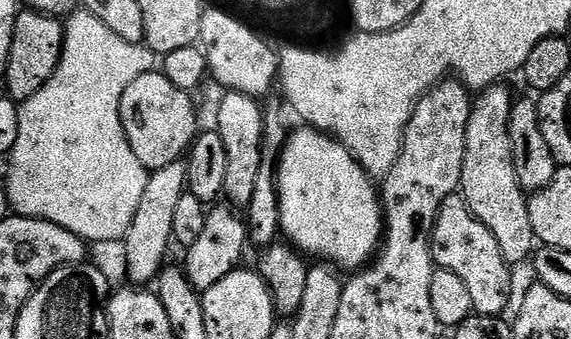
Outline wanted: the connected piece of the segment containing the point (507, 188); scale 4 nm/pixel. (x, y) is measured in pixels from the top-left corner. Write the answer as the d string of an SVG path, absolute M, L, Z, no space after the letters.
M506 84L489 86L473 99L468 120L468 136L466 137L466 151L464 152L464 172L460 193L468 208L496 236L496 244L500 244L500 256L512 268L518 268L521 262L529 263L536 249L536 239L532 220L528 216L527 191L522 189L520 180L516 180L516 164L512 164L512 148L510 147L510 113L516 101L515 95L510 95Z

